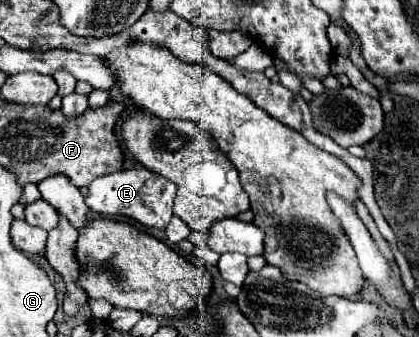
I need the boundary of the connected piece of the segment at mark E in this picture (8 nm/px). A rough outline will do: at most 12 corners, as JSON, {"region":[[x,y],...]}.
{"region":[[145,167],[89,185],[85,203],[165,229],[177,185]]}

